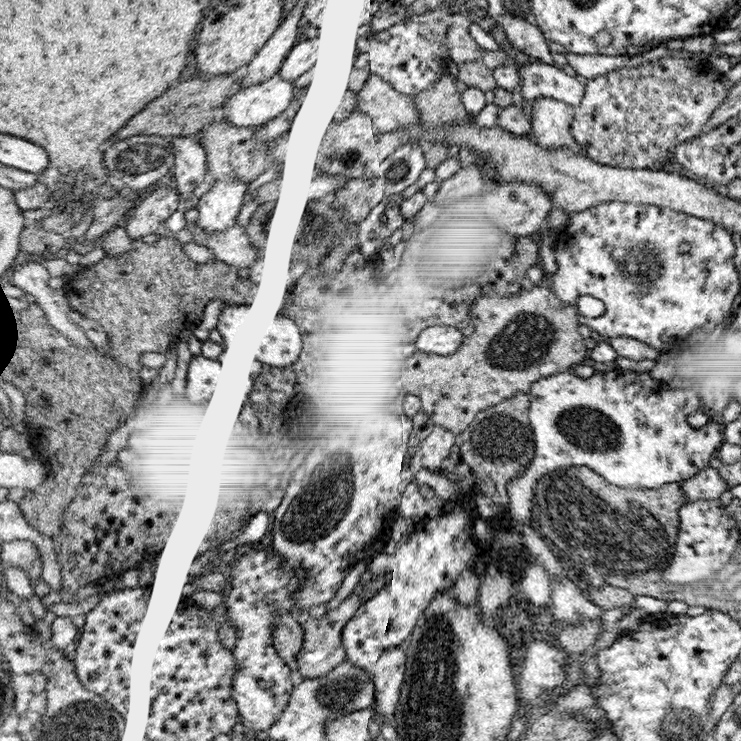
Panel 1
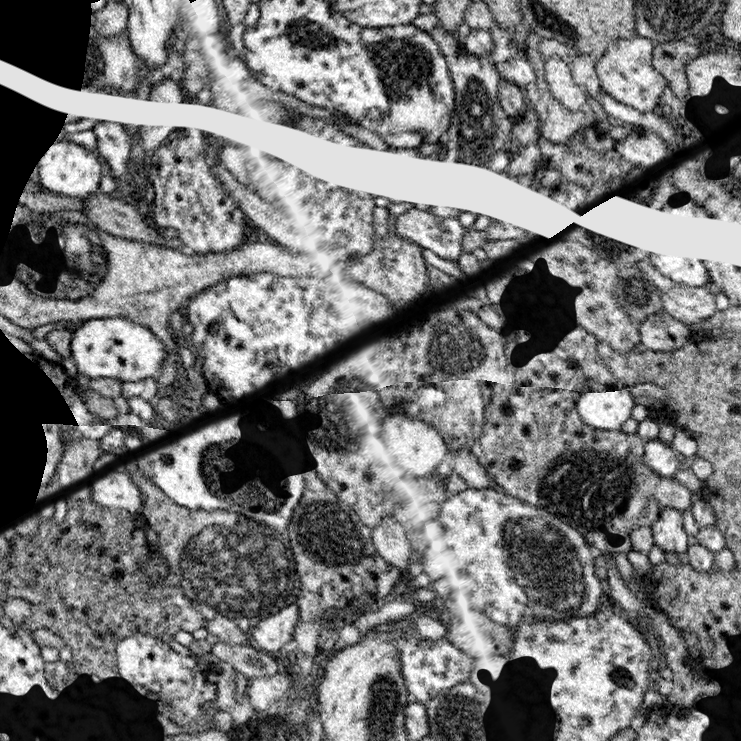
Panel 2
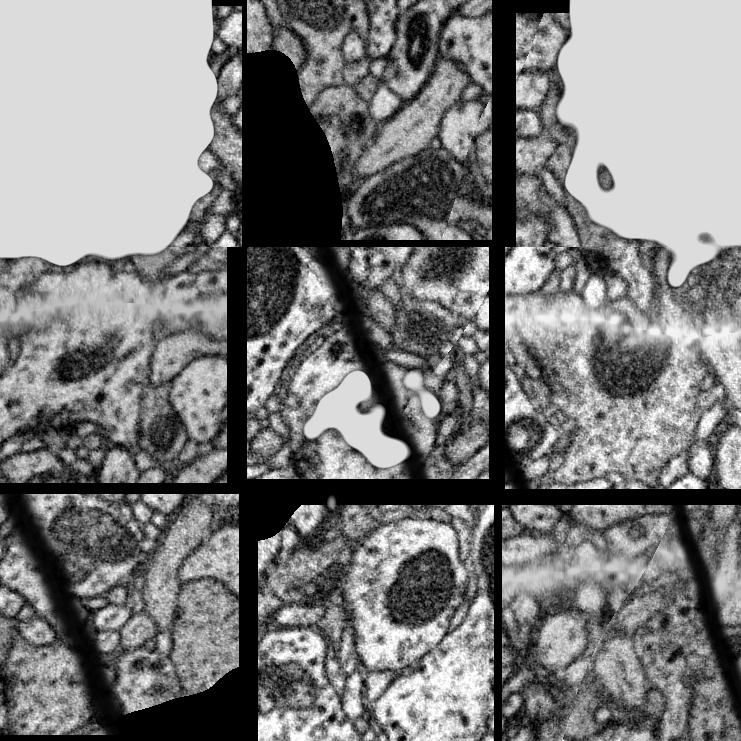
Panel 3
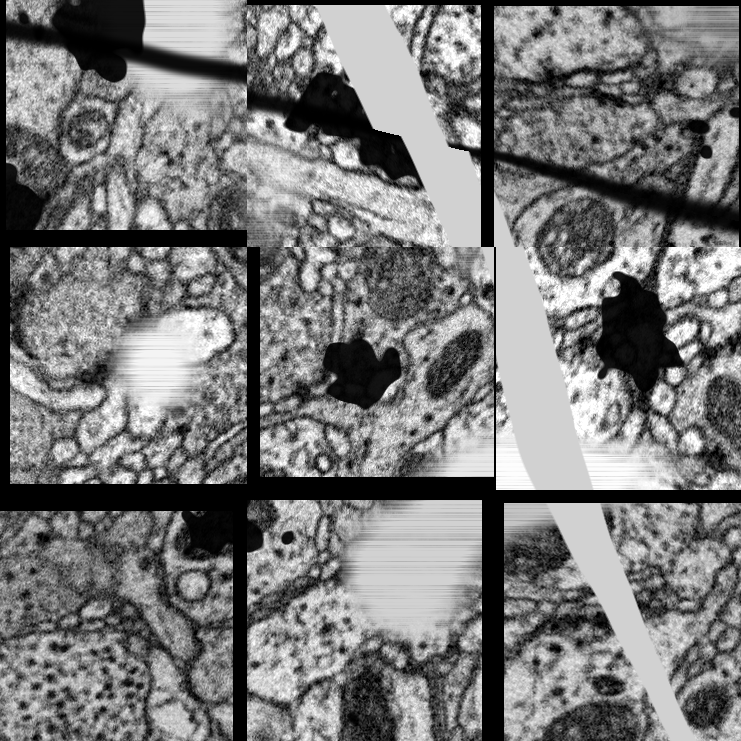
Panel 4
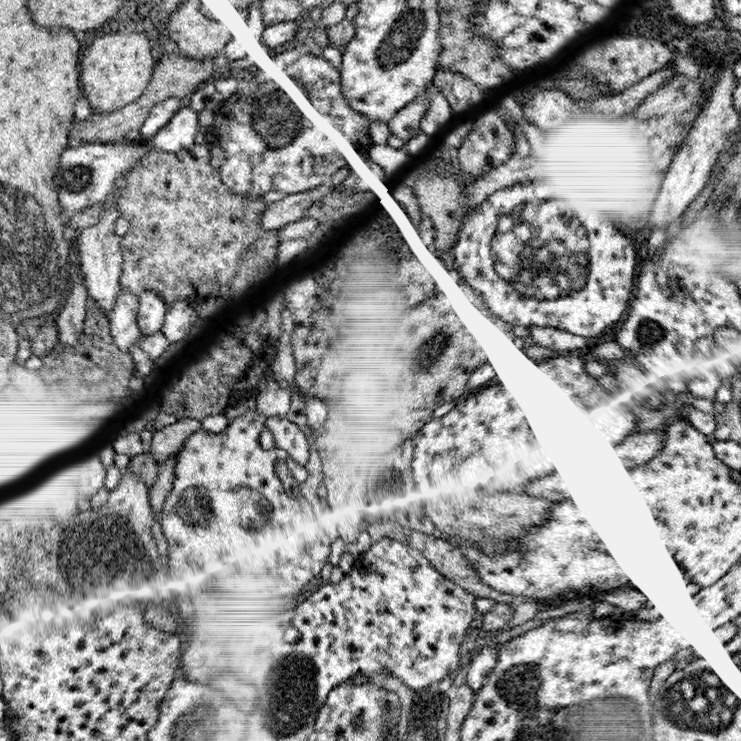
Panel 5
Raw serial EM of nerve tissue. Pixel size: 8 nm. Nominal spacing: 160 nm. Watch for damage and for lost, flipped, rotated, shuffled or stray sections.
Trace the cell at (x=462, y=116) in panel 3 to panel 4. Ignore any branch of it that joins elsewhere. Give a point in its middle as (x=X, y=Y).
(x=716, y=162)

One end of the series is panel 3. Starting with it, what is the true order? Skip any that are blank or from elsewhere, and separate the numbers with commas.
3, 5, 4, 1, 2

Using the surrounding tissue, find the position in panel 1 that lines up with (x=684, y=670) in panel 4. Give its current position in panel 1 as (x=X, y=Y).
(x=738, y=678)

